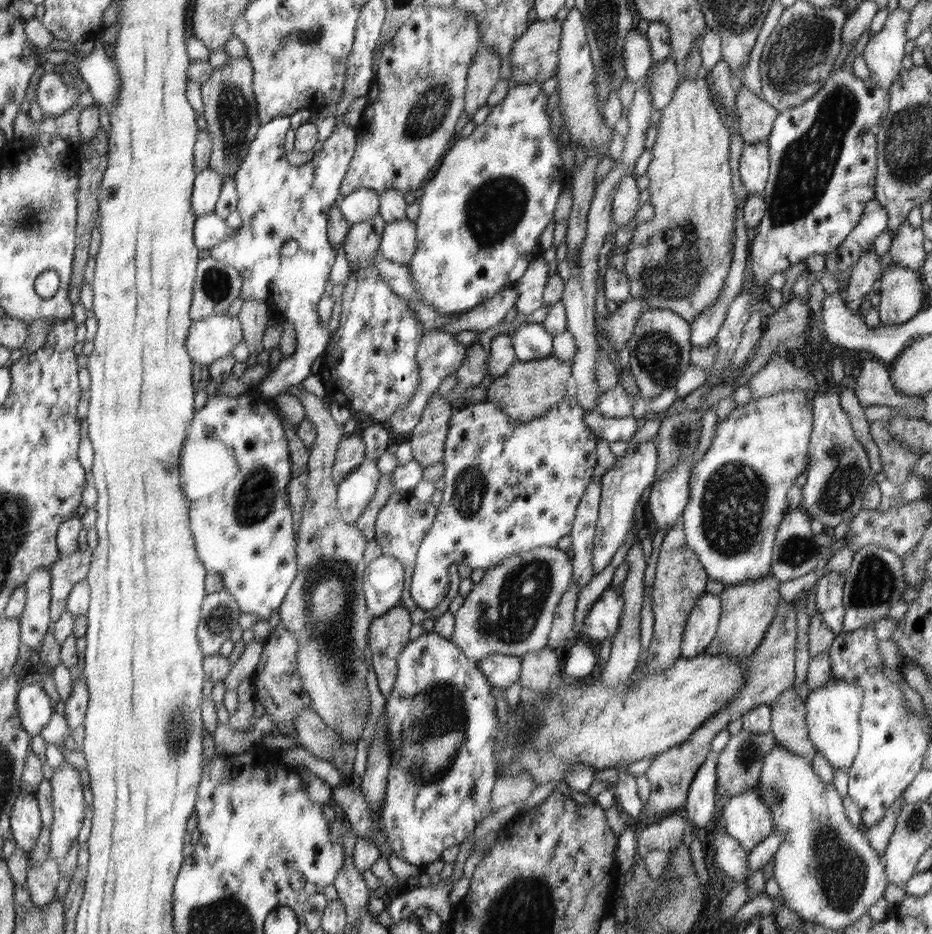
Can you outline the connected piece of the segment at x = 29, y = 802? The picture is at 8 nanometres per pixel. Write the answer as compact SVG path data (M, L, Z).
M21 791L13 808L12 826L19 849L29 853L34 848L43 827L34 792Z

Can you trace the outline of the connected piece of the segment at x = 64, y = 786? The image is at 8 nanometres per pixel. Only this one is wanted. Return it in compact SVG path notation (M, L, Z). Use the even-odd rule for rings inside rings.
M65 761L54 768L50 781L53 798L53 823L50 833L49 858L64 858L76 842L84 820L84 798L80 772L72 770Z

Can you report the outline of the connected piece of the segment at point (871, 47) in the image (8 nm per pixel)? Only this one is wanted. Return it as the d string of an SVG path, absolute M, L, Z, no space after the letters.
M902 7L890 12L884 28L871 36L861 54L872 71L870 79L883 89L889 90L903 69L902 61L907 56L906 43L909 41L909 14L910 11Z

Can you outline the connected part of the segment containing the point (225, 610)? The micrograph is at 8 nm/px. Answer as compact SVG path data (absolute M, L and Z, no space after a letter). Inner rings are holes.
M224 588L204 597L197 639L206 656L218 654L220 646L230 638L232 628L238 625L241 614L242 609L238 608L235 597Z

